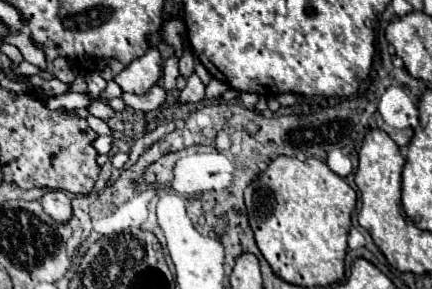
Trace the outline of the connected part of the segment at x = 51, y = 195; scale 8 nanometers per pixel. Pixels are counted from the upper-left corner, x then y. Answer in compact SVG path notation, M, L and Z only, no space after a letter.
M46 191L46 195L40 199L40 205L50 217L58 219L60 223L66 223L66 219L72 215L70 197L64 191Z

